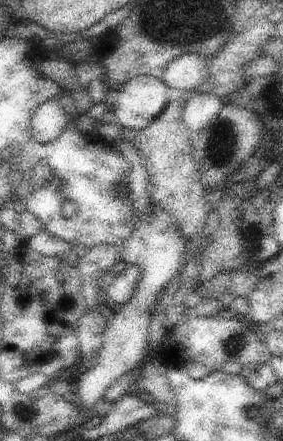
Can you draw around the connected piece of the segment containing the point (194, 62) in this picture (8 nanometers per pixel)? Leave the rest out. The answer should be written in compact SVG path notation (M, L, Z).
M184 53L165 68L163 81L169 88L197 90L210 74L209 60L196 53Z

